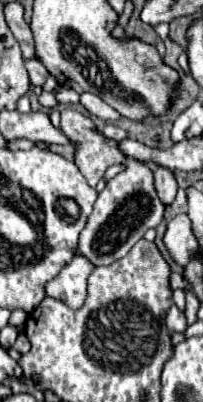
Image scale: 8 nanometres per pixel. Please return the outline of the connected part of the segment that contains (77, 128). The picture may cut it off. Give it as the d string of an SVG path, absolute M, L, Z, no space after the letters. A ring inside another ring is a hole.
M66 108L60 112L60 118L62 118L62 122L60 122L62 132L72 142L76 142L74 164L84 174L88 184L92 188L96 188L96 184L104 176L106 168L126 160L124 154L116 148L114 140L108 140L106 136L96 132L94 124L84 114Z

